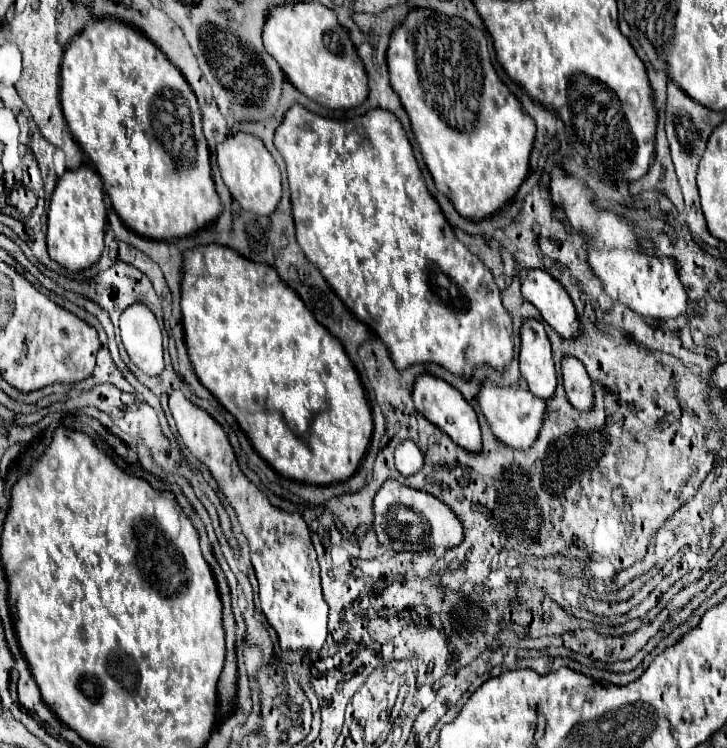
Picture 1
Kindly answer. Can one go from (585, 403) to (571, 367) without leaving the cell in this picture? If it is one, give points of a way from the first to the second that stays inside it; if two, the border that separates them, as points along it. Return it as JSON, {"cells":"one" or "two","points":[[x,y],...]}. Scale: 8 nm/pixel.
{"cells":"one","points":[[583,385]]}

